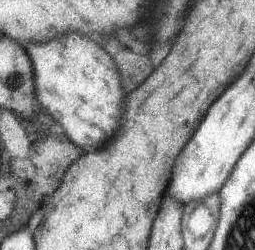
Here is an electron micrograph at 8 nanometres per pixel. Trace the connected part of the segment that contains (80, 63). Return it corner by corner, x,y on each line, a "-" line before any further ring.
63,33
47,43
24,45
33,63
38,103
61,125
70,141
85,151
99,147
119,127
125,97
115,60
99,45
99,39
87,39
79,33

